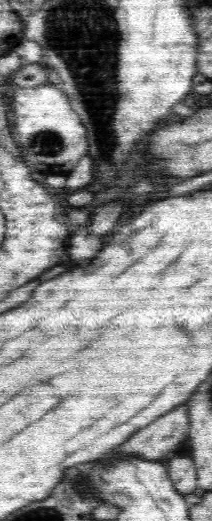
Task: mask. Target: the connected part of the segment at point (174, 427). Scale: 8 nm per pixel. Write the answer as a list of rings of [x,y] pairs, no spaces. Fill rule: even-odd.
[[[184,403],[150,425],[139,429],[120,445],[111,457],[136,456],[143,460],[159,460],[171,451],[176,452],[187,436],[189,436],[189,419]]]

